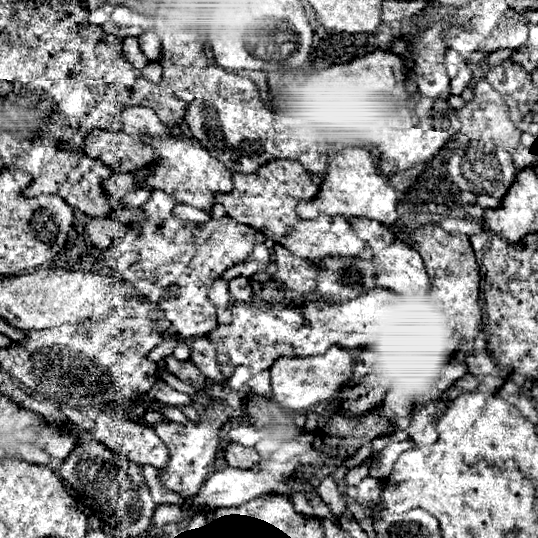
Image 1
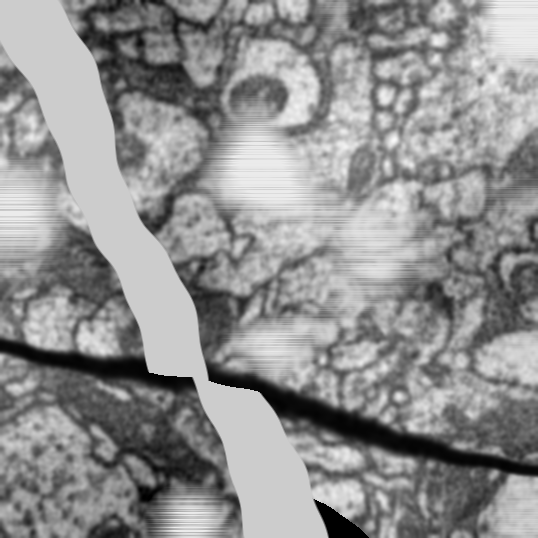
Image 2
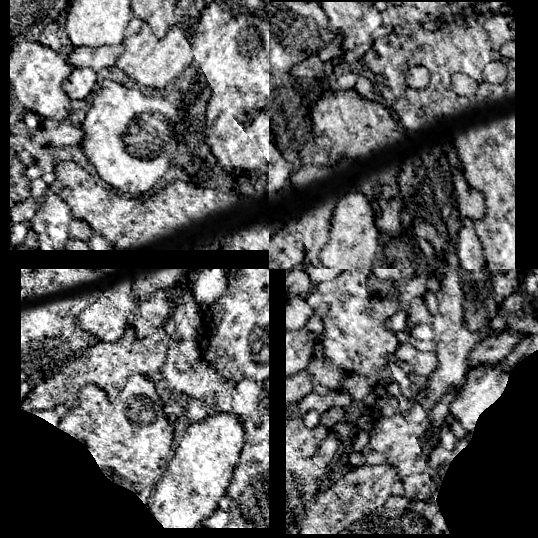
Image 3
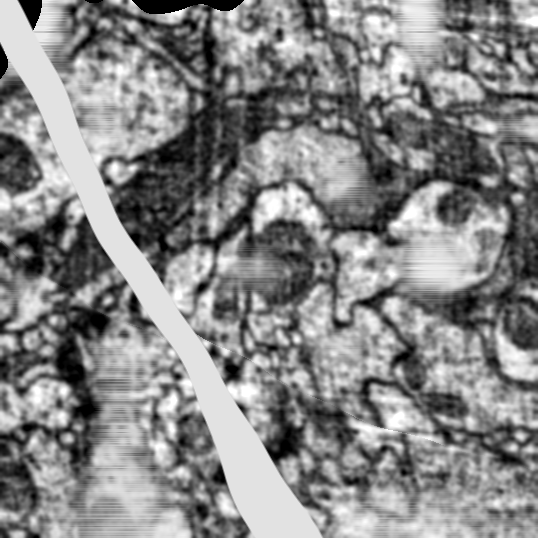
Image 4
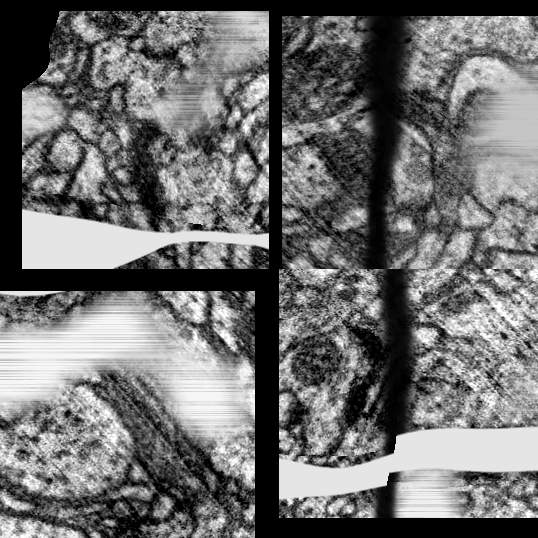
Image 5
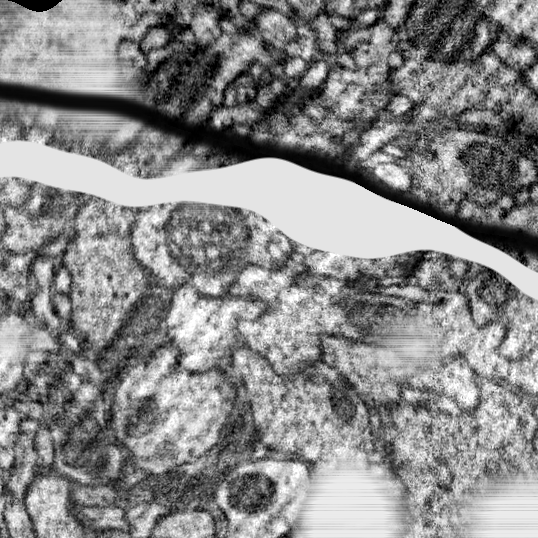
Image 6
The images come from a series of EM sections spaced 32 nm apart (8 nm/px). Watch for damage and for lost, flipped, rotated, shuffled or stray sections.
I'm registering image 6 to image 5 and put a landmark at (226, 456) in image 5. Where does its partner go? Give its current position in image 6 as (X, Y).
(92, 217)

